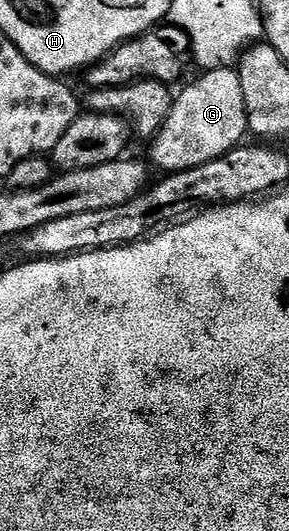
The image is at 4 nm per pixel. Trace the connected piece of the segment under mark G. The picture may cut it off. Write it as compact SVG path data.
M235 67L214 68L200 74L193 84L186 85L173 99L164 125L150 141L151 163L156 163L164 174L190 170L227 157L228 151L237 147L247 132L248 111L242 98L239 71Z

